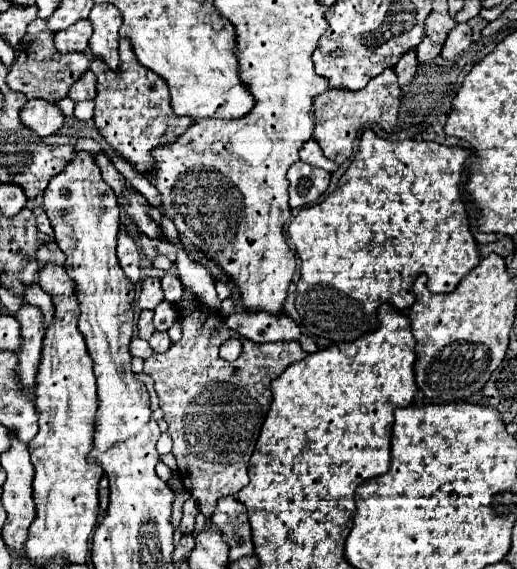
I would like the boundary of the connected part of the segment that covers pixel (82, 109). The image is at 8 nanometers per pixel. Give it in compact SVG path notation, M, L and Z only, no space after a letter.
M84 100L78 102L74 108L74 116L80 120L90 120L94 116L94 100Z

